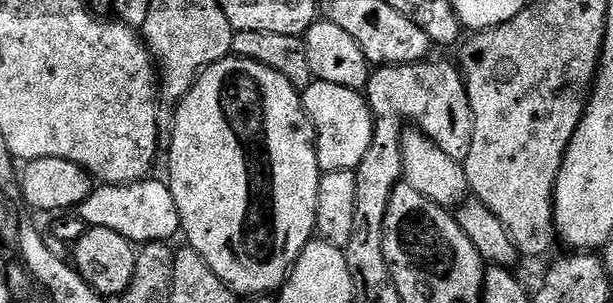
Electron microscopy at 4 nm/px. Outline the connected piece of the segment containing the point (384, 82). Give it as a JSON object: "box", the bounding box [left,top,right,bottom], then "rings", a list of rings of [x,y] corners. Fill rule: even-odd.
{"box":[366,58,472,162],"rings":[[[429,58],[419,64],[377,67],[368,77],[366,99],[372,107],[376,134],[381,141],[395,141],[401,129],[408,125],[425,132],[435,144],[446,150],[446,154],[450,154],[450,158],[462,162],[470,154],[472,107],[463,75],[455,63]]]}

